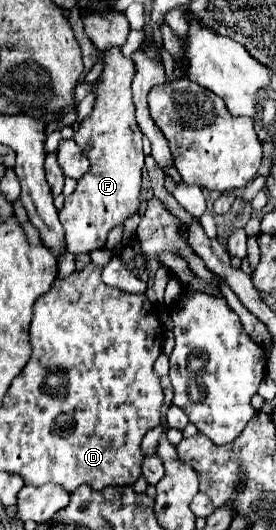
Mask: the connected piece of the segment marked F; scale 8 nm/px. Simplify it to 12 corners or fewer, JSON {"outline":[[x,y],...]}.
{"outline":[[105,50],[73,136],[91,166],[59,220],[75,256],[139,212],[135,66]]}

